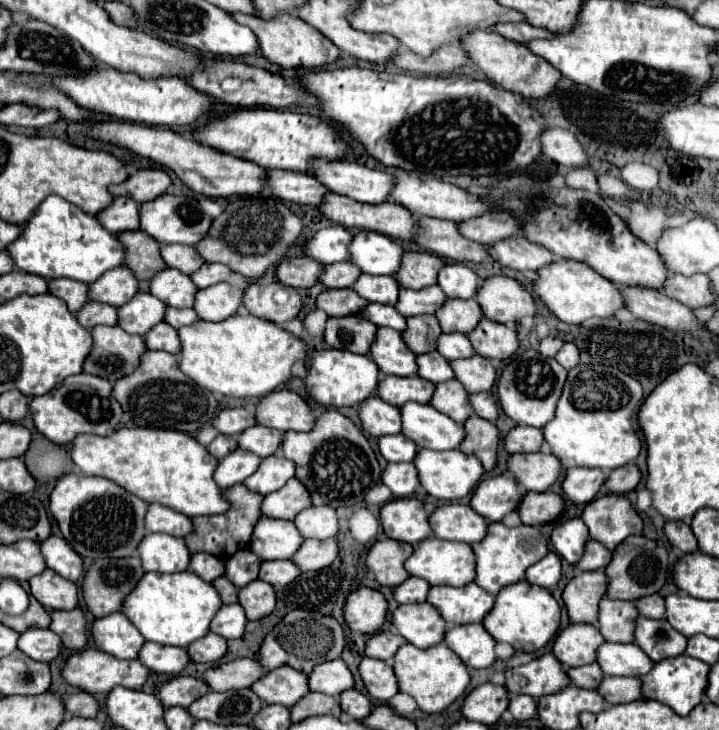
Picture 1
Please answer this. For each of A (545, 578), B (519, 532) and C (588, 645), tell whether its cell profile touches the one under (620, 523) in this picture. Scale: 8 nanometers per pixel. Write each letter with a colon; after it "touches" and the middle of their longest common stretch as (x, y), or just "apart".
A: apart
B: apart
C: apart

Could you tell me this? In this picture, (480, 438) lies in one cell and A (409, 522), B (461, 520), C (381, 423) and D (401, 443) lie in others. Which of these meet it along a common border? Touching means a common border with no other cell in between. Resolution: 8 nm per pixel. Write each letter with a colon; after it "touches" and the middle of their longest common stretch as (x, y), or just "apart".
A: apart
B: apart
C: apart
D: apart

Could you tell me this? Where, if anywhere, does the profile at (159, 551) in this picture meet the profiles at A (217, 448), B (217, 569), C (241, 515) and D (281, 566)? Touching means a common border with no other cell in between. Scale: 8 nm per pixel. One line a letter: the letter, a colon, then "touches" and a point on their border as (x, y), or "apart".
A: apart
B: touches (189, 560)
C: touches (186, 545)
D: apart

